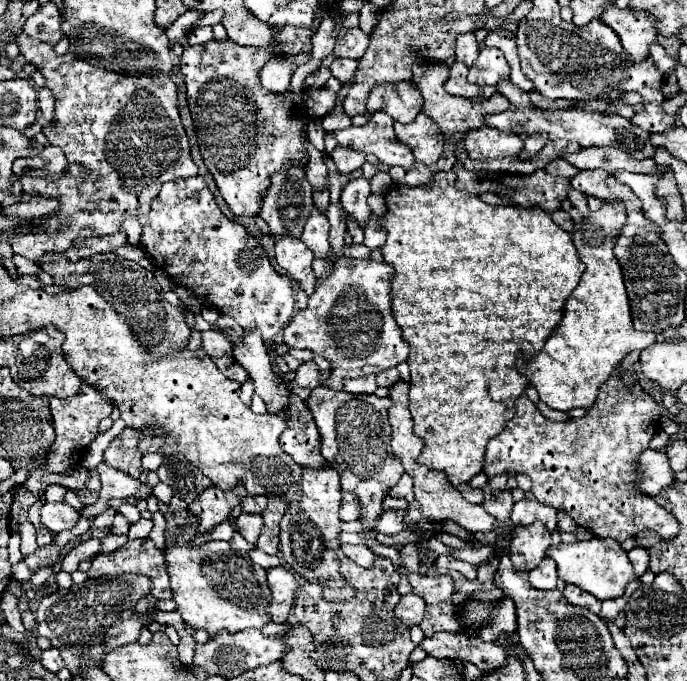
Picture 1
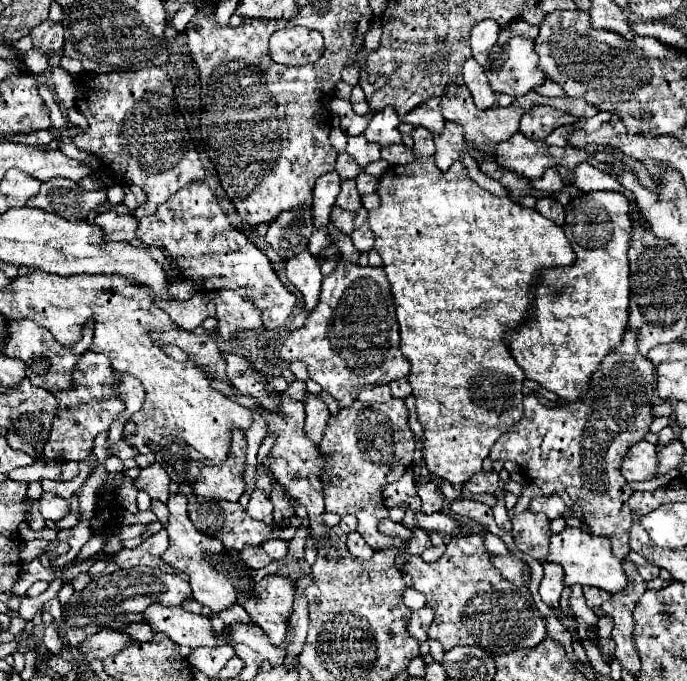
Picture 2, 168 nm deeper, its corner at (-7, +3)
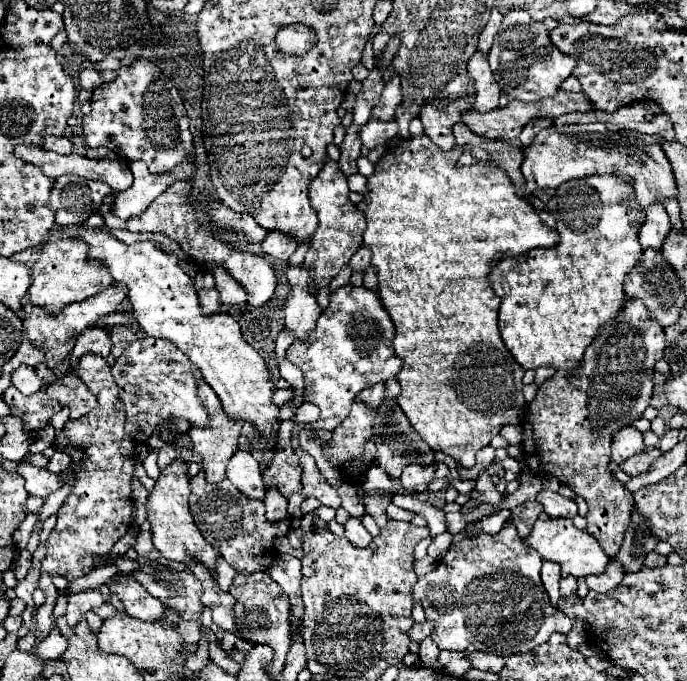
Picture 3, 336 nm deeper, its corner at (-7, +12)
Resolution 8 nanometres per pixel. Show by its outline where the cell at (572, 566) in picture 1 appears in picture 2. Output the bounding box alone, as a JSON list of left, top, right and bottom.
[549,527,627,593]

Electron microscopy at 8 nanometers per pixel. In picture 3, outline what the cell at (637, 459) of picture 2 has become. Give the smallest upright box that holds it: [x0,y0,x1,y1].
[611,426,645,464]

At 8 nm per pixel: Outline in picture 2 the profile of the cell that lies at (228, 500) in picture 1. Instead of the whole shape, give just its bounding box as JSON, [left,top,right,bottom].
[195,435,245,501]

